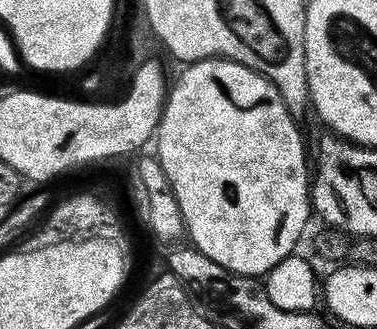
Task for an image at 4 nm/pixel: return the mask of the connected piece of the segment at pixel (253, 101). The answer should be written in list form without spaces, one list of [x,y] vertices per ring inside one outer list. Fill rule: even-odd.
[[[215,58],[213,60],[196,60],[185,65],[186,68],[178,76],[178,81],[173,81],[172,87],[169,89],[165,105],[162,109],[162,116],[158,120],[158,131],[156,133],[156,144],[158,140],[158,152],[156,151],[156,159],[160,162],[160,166],[164,170],[164,174],[168,178],[170,187],[174,189],[174,201],[182,216],[183,227],[187,235],[191,236],[193,244],[191,244],[197,251],[204,254],[206,257],[212,259],[214,262],[224,266],[225,269],[232,270],[234,273],[244,274],[245,276],[253,276],[255,278],[263,277],[270,272],[273,266],[283,260],[284,257],[291,255],[297,248],[295,248],[307,222],[309,216],[312,216],[312,201],[310,199],[310,189],[312,187],[312,176],[308,171],[308,164],[306,168],[306,144],[302,141],[302,132],[298,129],[299,121],[290,113],[288,106],[284,102],[284,98],[276,90],[276,86],[268,78],[264,78],[264,74],[260,74],[256,70],[252,70],[248,66],[244,66],[240,62],[232,62],[231,60],[224,60]]]

